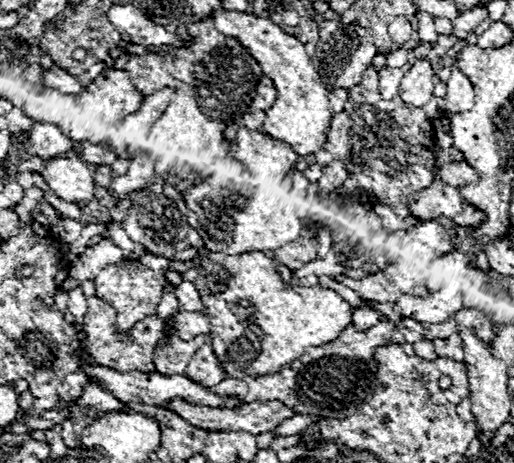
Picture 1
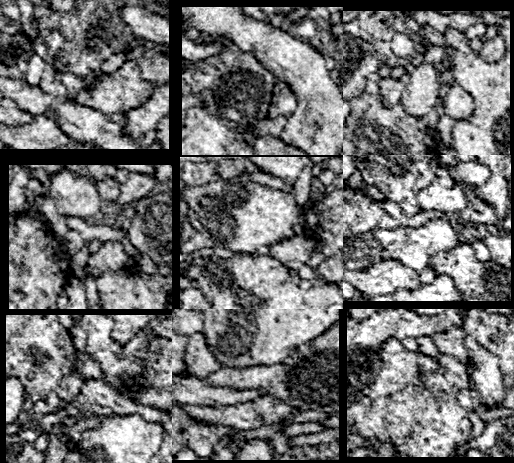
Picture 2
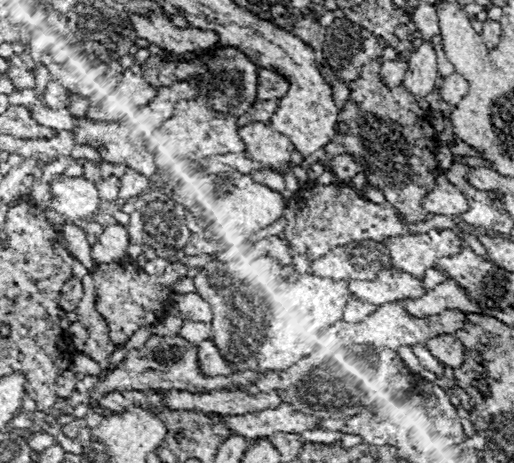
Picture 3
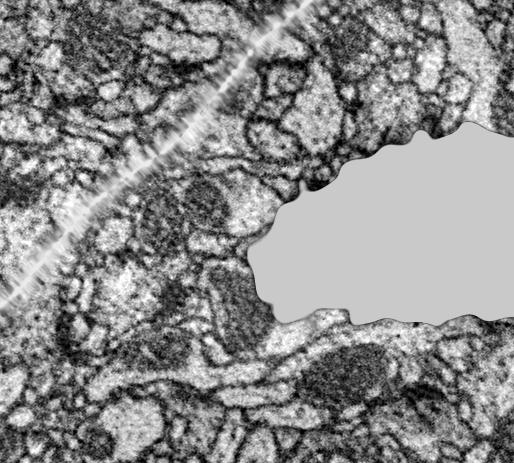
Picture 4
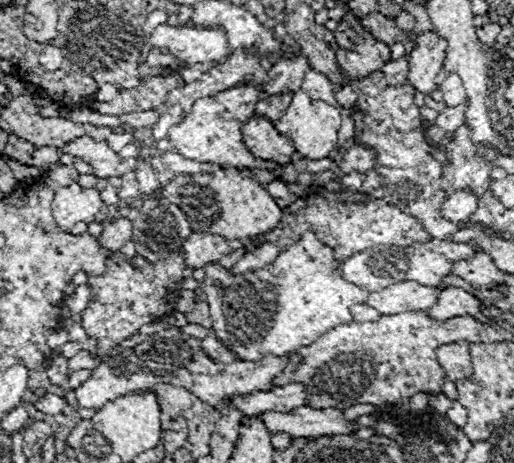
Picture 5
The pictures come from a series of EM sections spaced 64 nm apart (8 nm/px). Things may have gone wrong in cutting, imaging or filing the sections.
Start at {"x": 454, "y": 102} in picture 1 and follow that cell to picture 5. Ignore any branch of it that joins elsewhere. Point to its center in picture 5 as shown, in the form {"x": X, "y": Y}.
{"x": 454, "y": 92}

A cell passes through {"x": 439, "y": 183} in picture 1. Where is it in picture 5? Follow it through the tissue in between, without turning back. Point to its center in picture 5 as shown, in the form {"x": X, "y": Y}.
{"x": 457, "y": 208}

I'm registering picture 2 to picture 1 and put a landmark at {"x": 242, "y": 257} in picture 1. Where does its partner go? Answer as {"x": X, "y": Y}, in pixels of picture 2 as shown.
{"x": 244, "y": 256}

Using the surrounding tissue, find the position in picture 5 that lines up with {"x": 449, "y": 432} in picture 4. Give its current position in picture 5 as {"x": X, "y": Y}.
{"x": 446, "y": 435}

